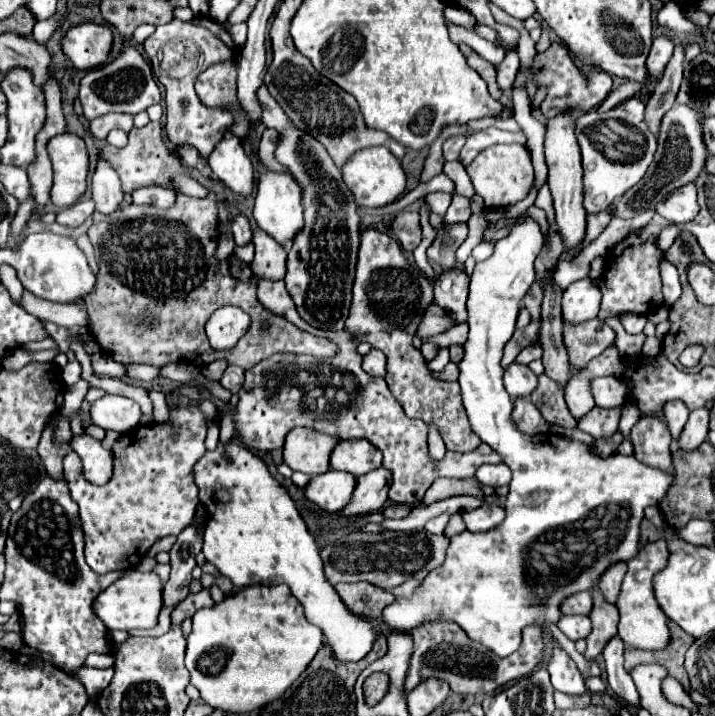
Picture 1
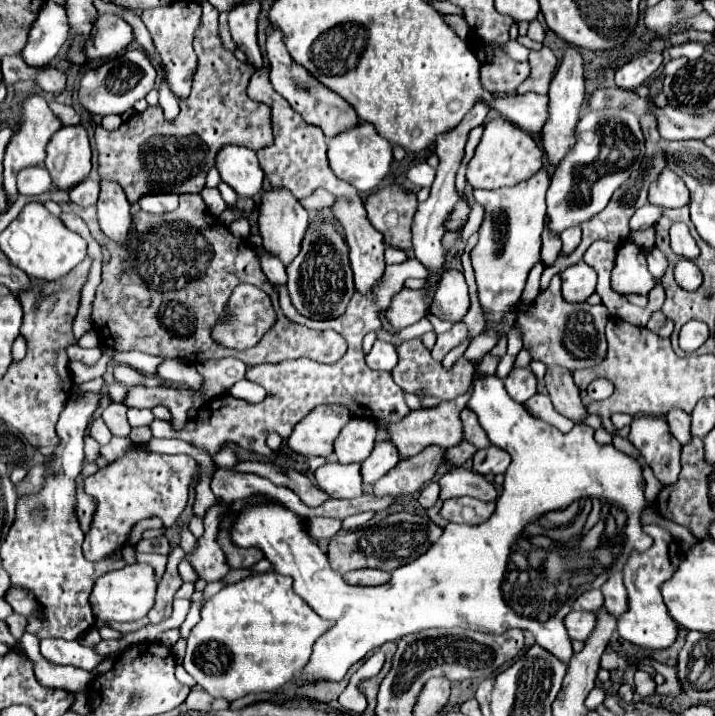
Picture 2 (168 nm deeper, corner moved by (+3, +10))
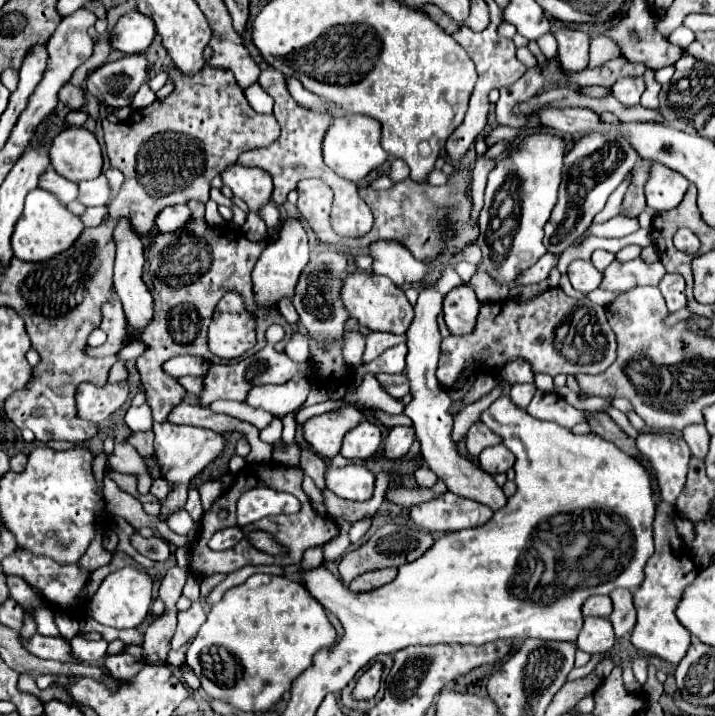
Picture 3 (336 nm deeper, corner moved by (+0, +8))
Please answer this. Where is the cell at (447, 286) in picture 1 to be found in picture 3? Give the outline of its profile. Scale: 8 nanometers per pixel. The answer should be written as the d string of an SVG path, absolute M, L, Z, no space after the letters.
M457 286L453 288L445 300L443 300L443 314L445 314L445 324L455 336L465 336L473 332L479 314L479 300L475 292L467 286Z

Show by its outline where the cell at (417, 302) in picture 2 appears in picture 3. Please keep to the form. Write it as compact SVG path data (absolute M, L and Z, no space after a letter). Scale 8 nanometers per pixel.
M365 270L349 272L347 278L343 280L341 300L345 310L349 312L349 318L355 318L361 326L367 326L369 330L405 334L413 320L413 306L407 302L405 294L387 276L369 274Z

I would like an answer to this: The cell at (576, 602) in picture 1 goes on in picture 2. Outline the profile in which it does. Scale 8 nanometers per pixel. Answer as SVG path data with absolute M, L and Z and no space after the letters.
M588 590L584 594L580 594L576 598L576 602L572 604L574 610L588 610L588 612L596 612L598 608L602 608L604 604L604 598L602 598L602 592L600 590Z

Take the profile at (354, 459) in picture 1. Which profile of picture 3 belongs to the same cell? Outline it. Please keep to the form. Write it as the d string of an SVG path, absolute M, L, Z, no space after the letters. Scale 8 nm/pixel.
M363 418L359 426L355 426L345 434L341 454L345 458L367 458L379 452L381 444L383 444L381 428L375 422L369 422L367 418Z

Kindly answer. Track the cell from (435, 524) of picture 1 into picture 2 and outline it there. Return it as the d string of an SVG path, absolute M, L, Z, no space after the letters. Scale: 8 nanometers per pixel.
M430 482L422 492L420 492L420 498L418 498L418 502L420 502L420 506L424 508L424 510L430 510L434 504L436 504L436 500L438 500L438 490L440 490L440 486L438 486L438 482Z

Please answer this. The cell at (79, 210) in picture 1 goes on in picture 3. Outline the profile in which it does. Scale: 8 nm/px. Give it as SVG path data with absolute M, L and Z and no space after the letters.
M105 174L79 184L79 202L85 206L103 206L107 204L109 196L111 196L111 186Z

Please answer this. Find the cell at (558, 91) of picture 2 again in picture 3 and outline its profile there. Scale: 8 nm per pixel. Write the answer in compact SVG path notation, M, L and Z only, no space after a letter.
M559 26L555 30L555 38L559 42L559 60L565 70L585 70L589 62L589 42L591 38L575 28Z

